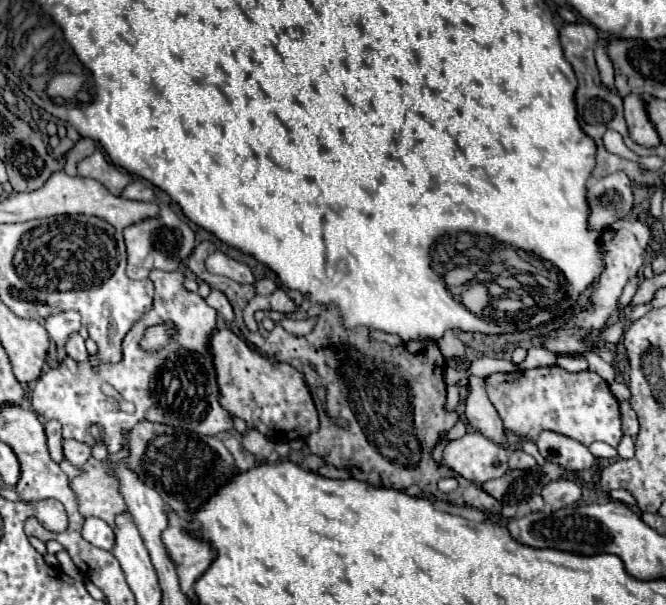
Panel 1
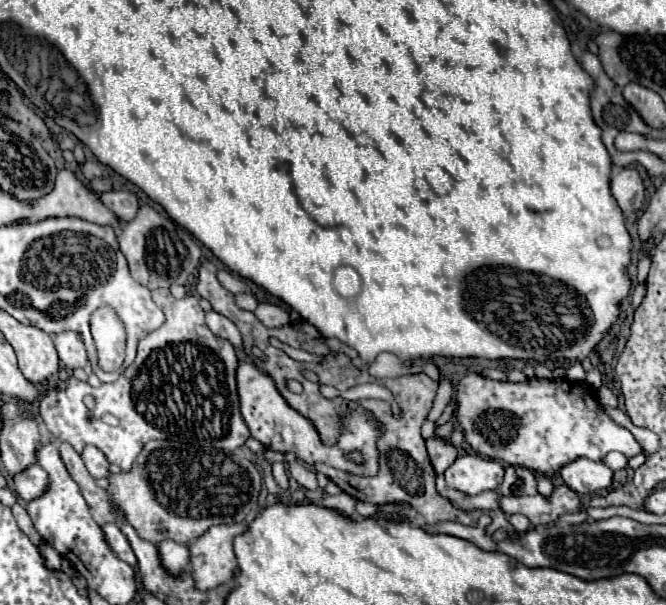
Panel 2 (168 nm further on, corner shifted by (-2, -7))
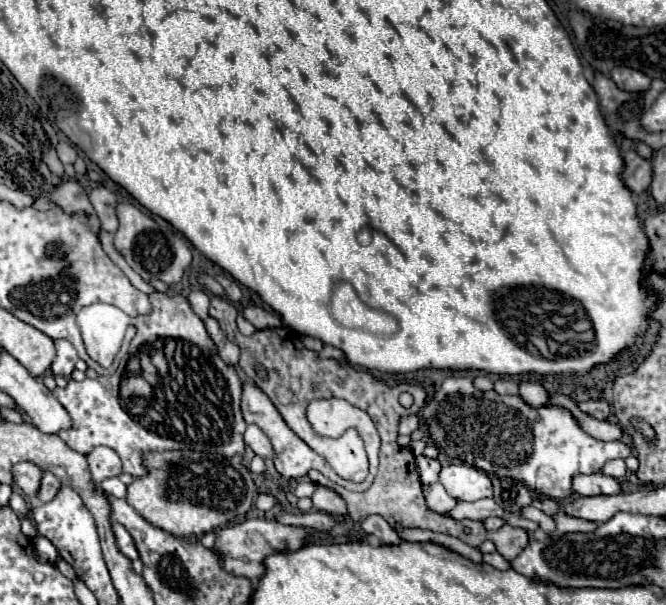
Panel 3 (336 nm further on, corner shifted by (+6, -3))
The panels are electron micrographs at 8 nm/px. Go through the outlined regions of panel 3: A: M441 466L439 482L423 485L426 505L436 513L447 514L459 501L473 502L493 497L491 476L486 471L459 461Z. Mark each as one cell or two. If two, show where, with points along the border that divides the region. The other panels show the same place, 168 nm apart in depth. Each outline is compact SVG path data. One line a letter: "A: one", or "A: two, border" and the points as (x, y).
A: two, border (439, 481), (449, 494), (459, 500)

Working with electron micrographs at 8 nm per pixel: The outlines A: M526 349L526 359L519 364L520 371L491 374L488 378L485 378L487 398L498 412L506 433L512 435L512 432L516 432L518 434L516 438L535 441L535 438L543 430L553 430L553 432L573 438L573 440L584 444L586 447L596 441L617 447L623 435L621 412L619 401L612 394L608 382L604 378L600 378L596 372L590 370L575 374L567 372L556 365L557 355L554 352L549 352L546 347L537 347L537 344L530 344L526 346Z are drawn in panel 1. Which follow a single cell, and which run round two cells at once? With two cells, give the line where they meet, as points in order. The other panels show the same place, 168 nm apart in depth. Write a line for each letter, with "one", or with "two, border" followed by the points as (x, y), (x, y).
A: two, border (555, 365), (537, 367), (520, 369)

